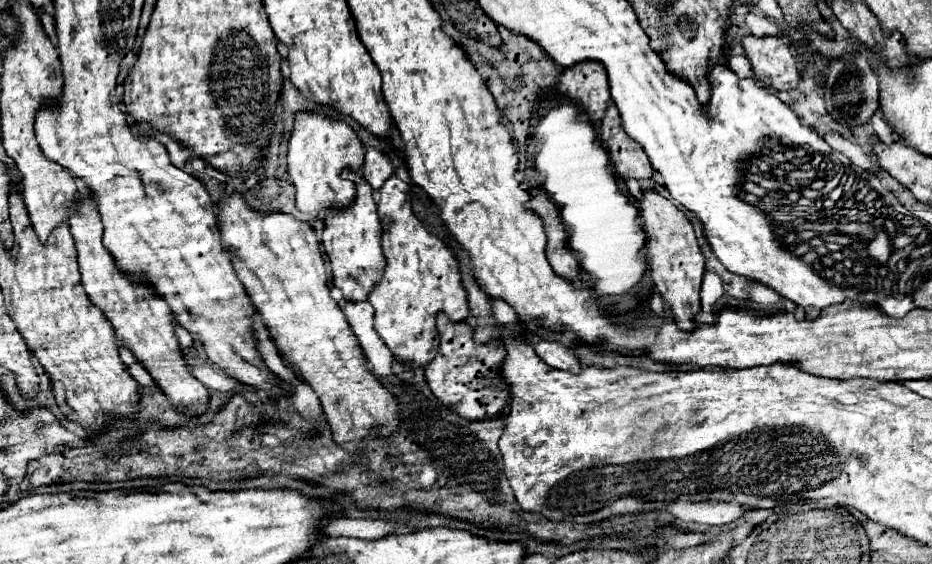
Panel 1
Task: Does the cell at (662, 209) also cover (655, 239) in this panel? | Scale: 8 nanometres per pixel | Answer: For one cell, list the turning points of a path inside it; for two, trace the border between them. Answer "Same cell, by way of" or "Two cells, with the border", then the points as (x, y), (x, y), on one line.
Same cell, by way of (662, 233)

